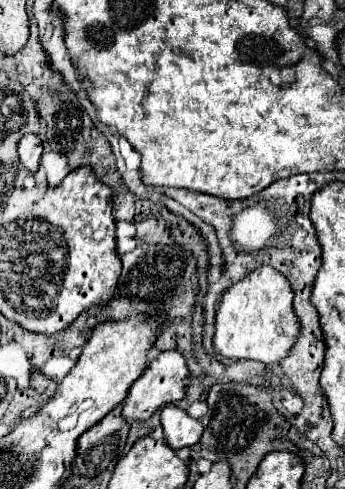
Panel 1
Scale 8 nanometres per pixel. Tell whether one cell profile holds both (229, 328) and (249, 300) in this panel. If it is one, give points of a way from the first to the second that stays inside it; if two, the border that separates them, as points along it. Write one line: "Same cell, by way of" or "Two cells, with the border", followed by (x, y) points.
Same cell, by way of (241, 317)

